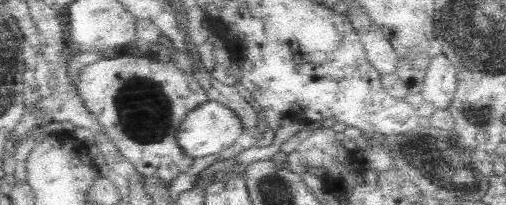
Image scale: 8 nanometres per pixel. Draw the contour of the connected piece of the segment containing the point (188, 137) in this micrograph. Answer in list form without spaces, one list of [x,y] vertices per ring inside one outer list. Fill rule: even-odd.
[[[208,101],[197,109],[189,111],[176,127],[176,146],[182,154],[192,158],[198,165],[213,160],[232,144],[241,143],[242,124],[230,108],[217,101]]]

